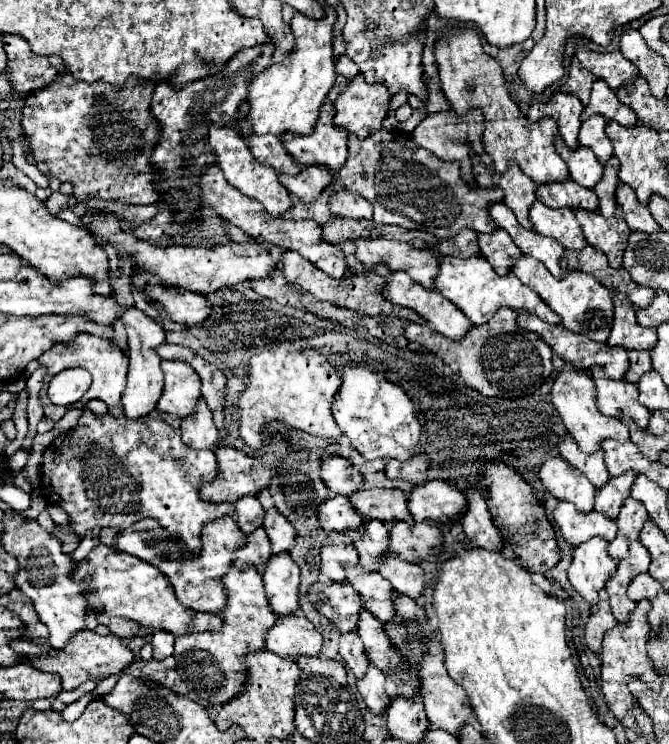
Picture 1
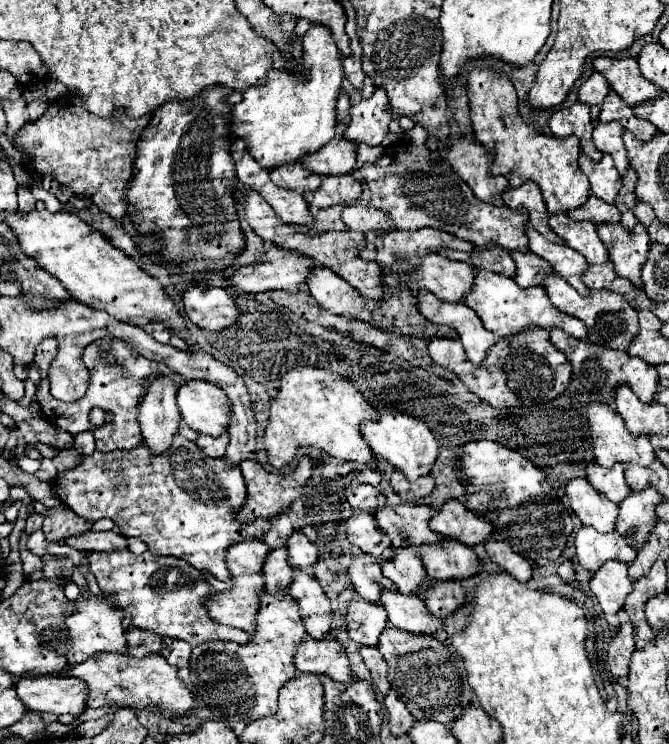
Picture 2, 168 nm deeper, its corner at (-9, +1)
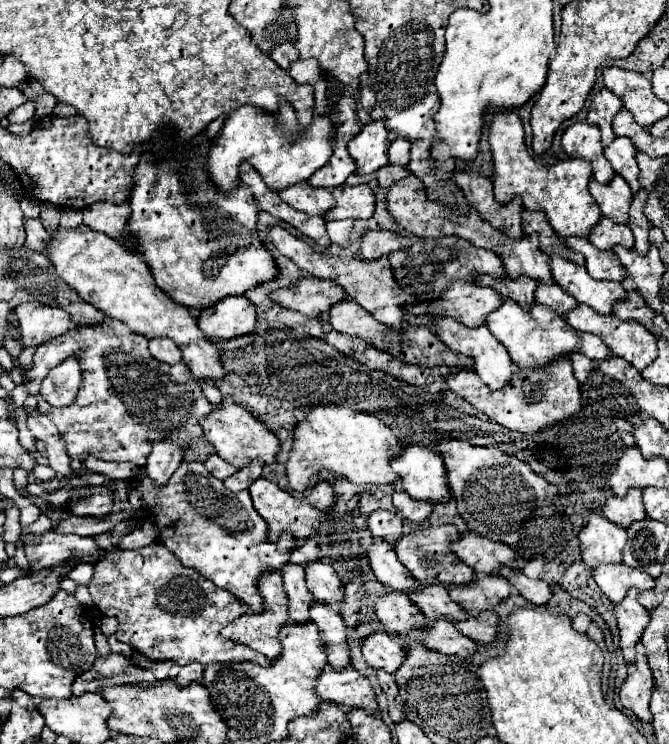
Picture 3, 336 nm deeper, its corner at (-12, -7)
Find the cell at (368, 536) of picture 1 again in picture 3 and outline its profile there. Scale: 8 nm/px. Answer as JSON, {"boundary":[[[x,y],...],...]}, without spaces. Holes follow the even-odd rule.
{"boundary":[[[438,584],[420,586],[420,592],[410,594],[410,600],[422,610],[422,614],[430,622],[434,622],[438,618],[448,618],[448,620],[456,622],[456,620],[464,620],[464,616],[468,616],[468,612],[464,608],[460,608],[456,602],[452,602],[452,598],[448,596],[448,590]]]}

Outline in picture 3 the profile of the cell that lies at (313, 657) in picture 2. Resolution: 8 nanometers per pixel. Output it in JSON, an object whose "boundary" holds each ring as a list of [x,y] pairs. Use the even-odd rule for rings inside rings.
{"boundary":[[[352,666],[342,672],[334,668],[324,668],[318,678],[316,692],[322,702],[346,706],[346,708],[362,708],[370,714],[378,712],[378,702],[372,684],[368,678],[360,676]]]}

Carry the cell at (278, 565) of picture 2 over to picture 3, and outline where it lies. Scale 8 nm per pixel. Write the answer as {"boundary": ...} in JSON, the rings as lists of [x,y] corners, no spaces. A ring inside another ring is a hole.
{"boundary":[[[288,564],[282,570],[284,590],[288,594],[288,606],[290,606],[290,620],[292,624],[308,624],[310,614],[308,608],[312,606],[312,592],[308,592],[306,580],[304,580],[304,568],[298,564]]]}

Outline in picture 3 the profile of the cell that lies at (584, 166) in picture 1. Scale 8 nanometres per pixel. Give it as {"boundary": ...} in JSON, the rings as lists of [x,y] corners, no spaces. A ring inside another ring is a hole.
{"boundary":[[[614,176],[612,184],[598,184],[596,180],[592,180],[590,194],[598,200],[598,206],[606,218],[614,220],[616,224],[628,222],[632,190],[622,176]]]}

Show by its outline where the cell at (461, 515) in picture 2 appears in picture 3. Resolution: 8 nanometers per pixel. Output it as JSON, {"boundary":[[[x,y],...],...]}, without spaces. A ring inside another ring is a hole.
{"boundary":[[[472,532],[462,534],[462,538],[452,544],[452,552],[478,574],[498,574],[504,566],[518,568],[518,554],[510,546]]]}

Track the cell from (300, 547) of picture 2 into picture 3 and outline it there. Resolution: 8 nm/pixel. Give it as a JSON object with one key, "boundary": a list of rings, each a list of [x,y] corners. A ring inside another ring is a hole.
{"boundary":[[[316,560],[306,564],[304,570],[306,570],[306,584],[314,594],[314,598],[320,600],[320,604],[330,604],[330,608],[338,610],[340,604],[344,602],[344,588],[334,568],[326,562]]]}

